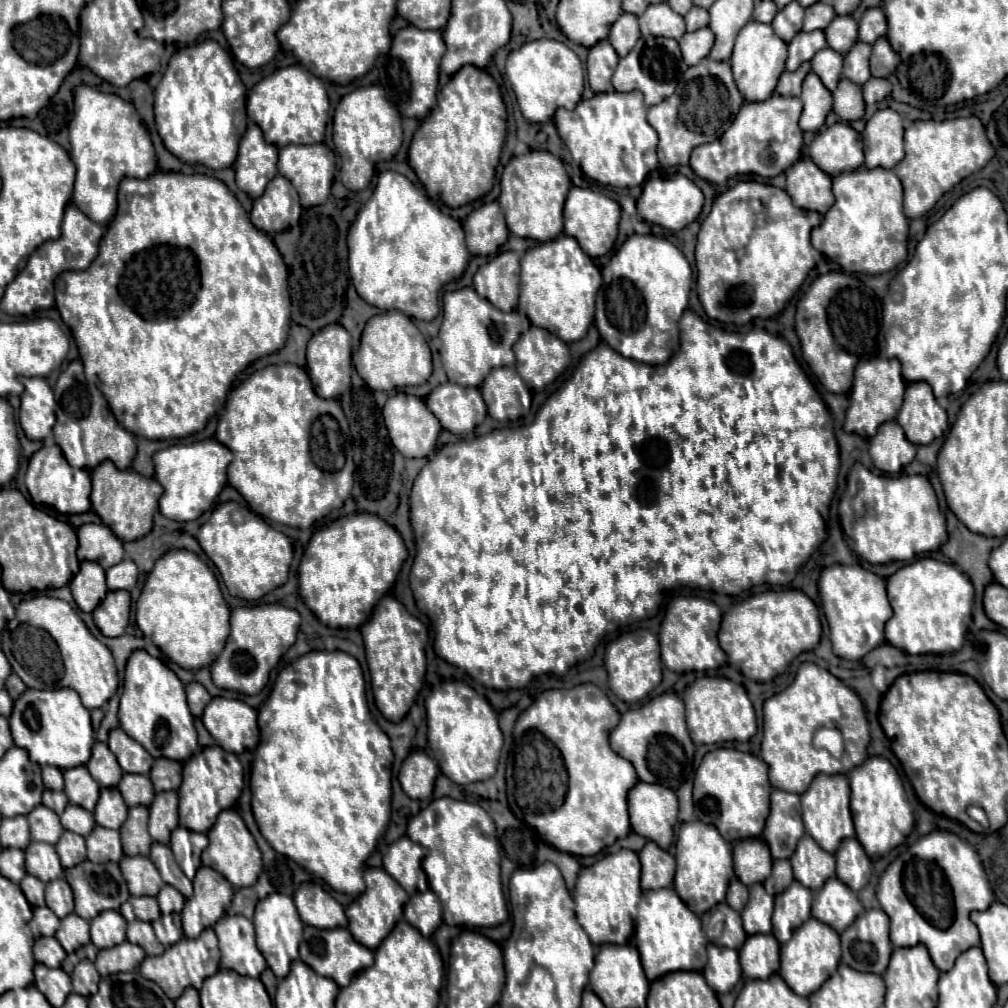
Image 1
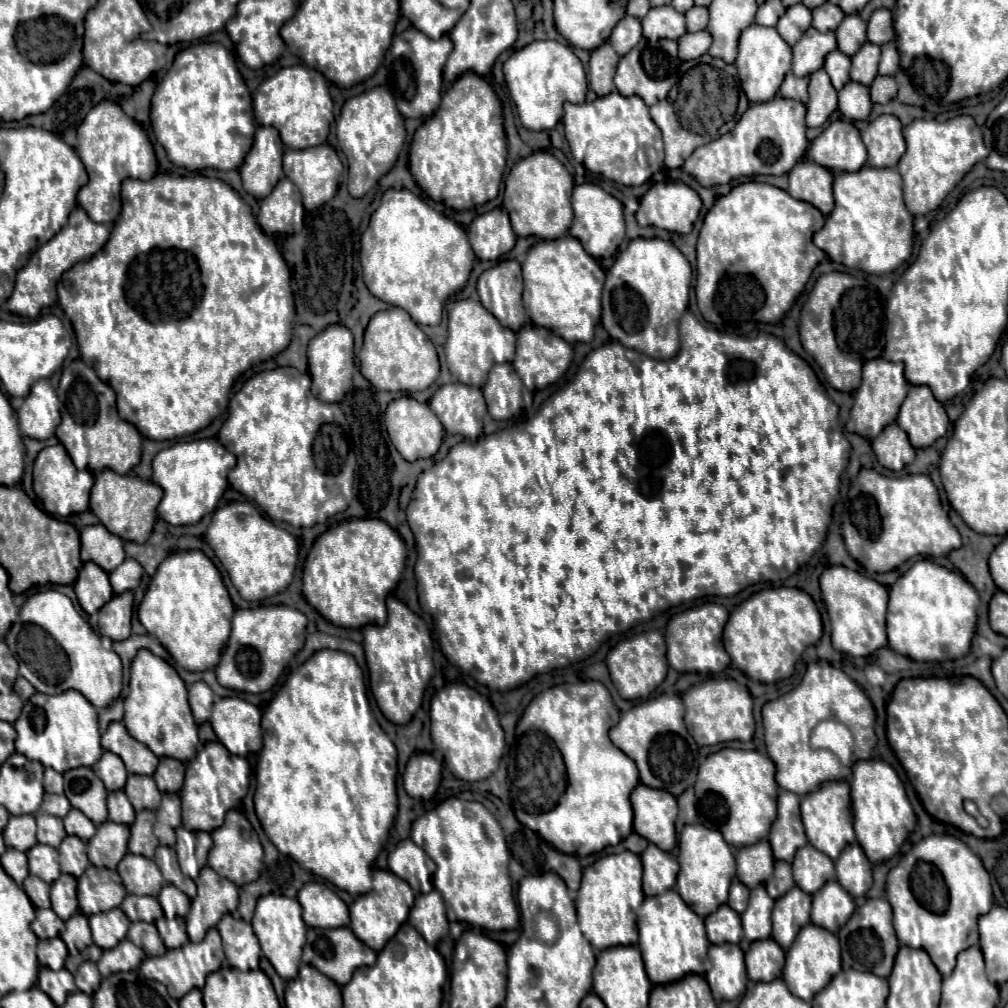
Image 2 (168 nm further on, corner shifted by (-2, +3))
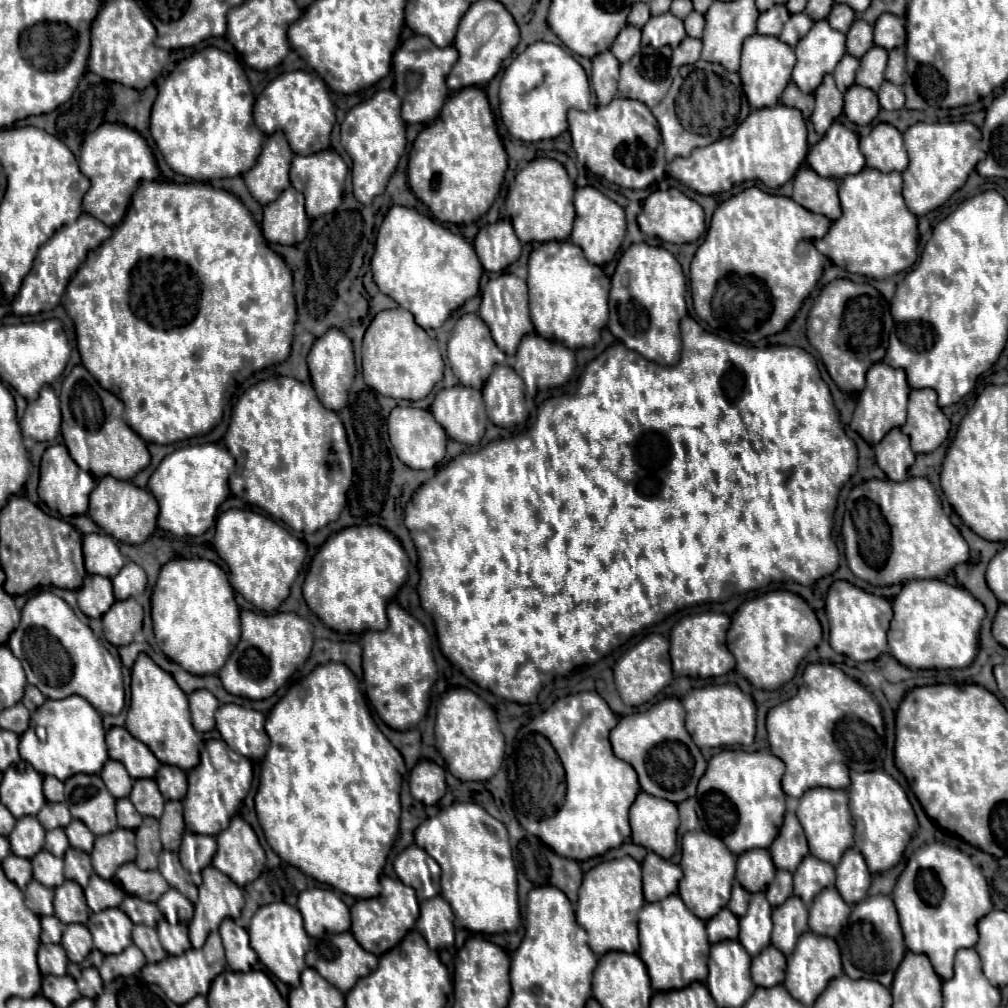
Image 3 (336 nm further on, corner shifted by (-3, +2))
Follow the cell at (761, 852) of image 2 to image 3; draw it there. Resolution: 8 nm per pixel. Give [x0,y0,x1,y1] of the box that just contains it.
[737,850,775,892]

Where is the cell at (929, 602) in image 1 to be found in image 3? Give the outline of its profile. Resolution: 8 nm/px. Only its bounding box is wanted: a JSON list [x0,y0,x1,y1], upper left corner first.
[889,580,985,670]

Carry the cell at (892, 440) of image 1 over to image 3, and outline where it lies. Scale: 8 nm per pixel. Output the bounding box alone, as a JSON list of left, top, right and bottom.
[873,428,915,480]

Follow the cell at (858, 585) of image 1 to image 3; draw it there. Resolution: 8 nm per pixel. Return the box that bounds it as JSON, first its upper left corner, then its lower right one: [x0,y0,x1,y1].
[825,582,893,662]

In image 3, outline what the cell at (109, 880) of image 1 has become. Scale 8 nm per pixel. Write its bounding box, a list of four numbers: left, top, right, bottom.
[85,874,125,912]

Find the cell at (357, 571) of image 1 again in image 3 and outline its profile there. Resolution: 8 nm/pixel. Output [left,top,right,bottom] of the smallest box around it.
[303,526,409,634]

